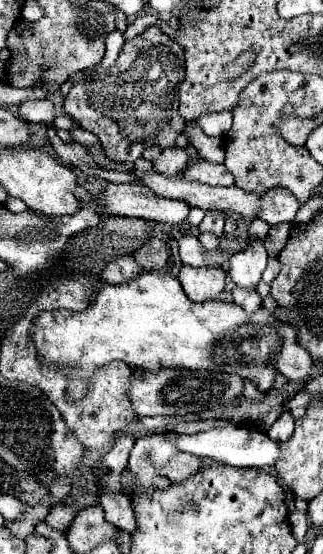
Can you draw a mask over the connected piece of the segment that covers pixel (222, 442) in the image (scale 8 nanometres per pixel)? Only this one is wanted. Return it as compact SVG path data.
M224 426L224 428L212 428L206 432L198 432L194 436L180 434L174 438L176 446L182 452L190 452L202 458L212 458L216 462L236 466L236 468L264 468L264 466L274 466L276 460L280 458L280 448L274 440L268 440L266 432L258 430L246 430L240 426Z

